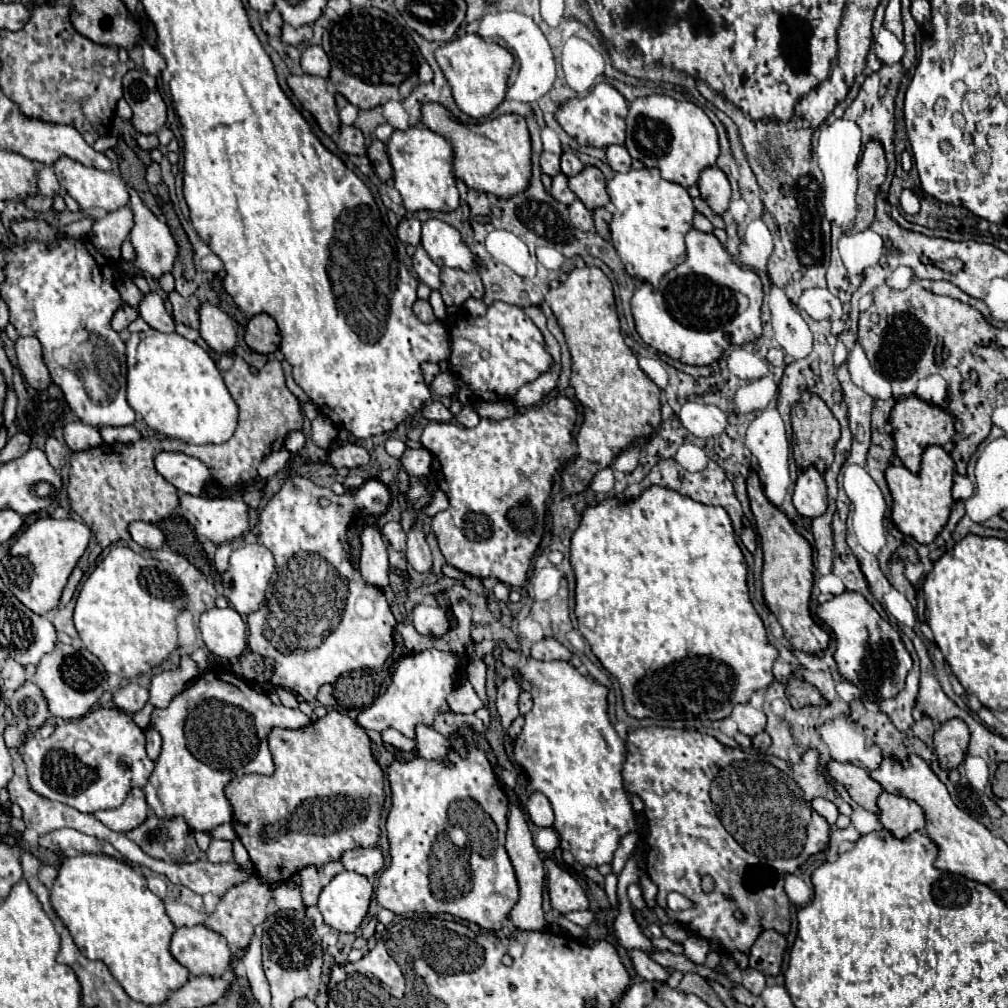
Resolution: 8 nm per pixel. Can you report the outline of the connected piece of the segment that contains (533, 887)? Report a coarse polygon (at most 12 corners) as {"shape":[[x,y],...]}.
{"shape":[[509,805],[505,849],[517,873],[521,931],[549,927],[543,859],[519,805]]}

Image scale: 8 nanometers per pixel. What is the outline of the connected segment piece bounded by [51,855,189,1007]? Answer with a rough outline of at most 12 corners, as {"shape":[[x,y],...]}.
{"shape":[[107,855],[65,859],[51,903],[83,955],[133,1001],[189,971],[145,877]]}

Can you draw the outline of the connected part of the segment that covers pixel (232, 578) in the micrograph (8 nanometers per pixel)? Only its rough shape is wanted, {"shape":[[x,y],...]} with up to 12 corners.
{"shape":[[243,545],[223,573],[227,601],[241,617],[263,605],[273,555]]}

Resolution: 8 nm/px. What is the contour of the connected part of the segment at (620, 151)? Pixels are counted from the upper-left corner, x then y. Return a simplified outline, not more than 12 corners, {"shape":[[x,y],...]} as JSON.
{"shape":[[625,145],[607,147],[607,163],[613,171],[631,169]]}

